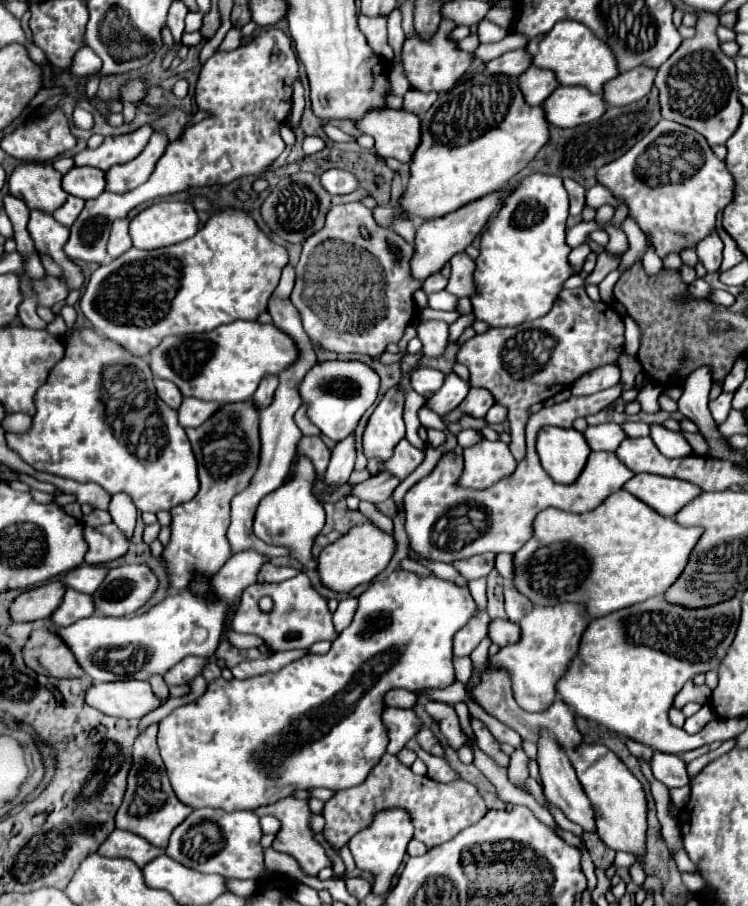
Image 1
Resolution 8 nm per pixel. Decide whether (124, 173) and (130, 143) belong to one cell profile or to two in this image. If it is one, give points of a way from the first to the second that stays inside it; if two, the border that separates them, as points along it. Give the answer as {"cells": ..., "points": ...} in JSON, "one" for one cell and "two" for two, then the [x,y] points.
{"cells":"two","points":[[106,173],[113,166],[126,164],[139,156],[149,143],[154,131]]}

